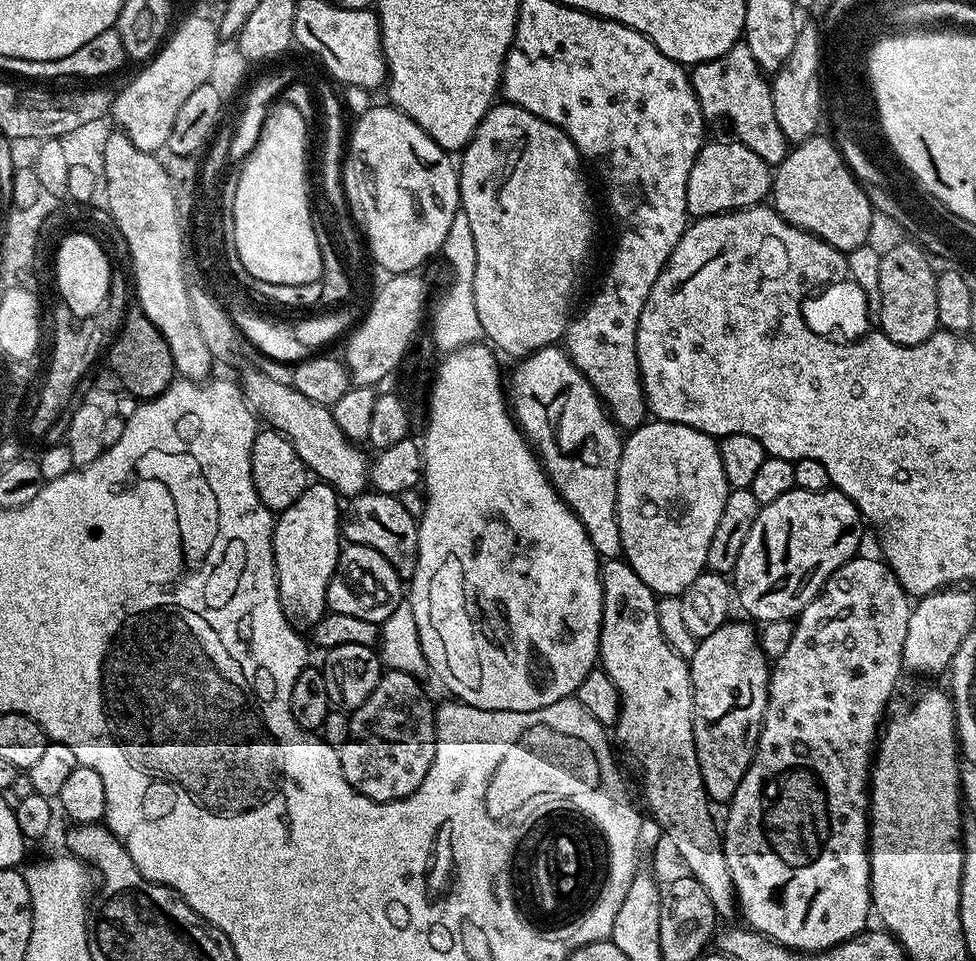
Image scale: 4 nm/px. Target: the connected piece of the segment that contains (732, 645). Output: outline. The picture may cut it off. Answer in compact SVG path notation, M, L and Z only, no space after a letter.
M729 622L714 630L714 634L697 643L690 661L694 746L704 789L708 792L709 801L712 802L731 801L736 787L740 785L746 770L752 765L752 756L756 752L756 743L760 737L760 723L764 720L768 701L770 661L760 649L757 629L755 627L752 629L753 625L748 624Z

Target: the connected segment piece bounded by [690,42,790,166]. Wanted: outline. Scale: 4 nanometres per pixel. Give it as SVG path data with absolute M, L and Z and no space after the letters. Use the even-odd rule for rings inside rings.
M743 42L736 44L718 58L695 65L691 69L690 79L700 108L709 121L716 120L719 116L725 116L732 123L733 130L736 131L735 139L739 143L745 144L750 150L754 150L754 154L758 154L758 158L762 158L769 166L780 164L788 157L790 145L782 134L781 128L778 127L778 118L774 118L774 102L769 77L760 69L758 62L754 62L754 54L750 54L750 50Z

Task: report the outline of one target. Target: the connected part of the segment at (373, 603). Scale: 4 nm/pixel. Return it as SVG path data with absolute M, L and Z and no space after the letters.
M345 543L340 549L334 574L328 583L327 607L338 614L365 619L381 625L402 603L402 581L400 575L370 546Z

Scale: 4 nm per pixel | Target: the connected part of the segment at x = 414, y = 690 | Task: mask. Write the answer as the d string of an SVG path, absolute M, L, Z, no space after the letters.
M385 671L378 686L374 686L370 698L366 698L366 702L362 702L362 706L351 713L350 738L338 750L342 774L357 794L370 798L377 804L402 802L407 796L414 794L414 790L422 786L422 778L426 778L434 762L436 714L434 704L428 701L420 683L411 672Z

